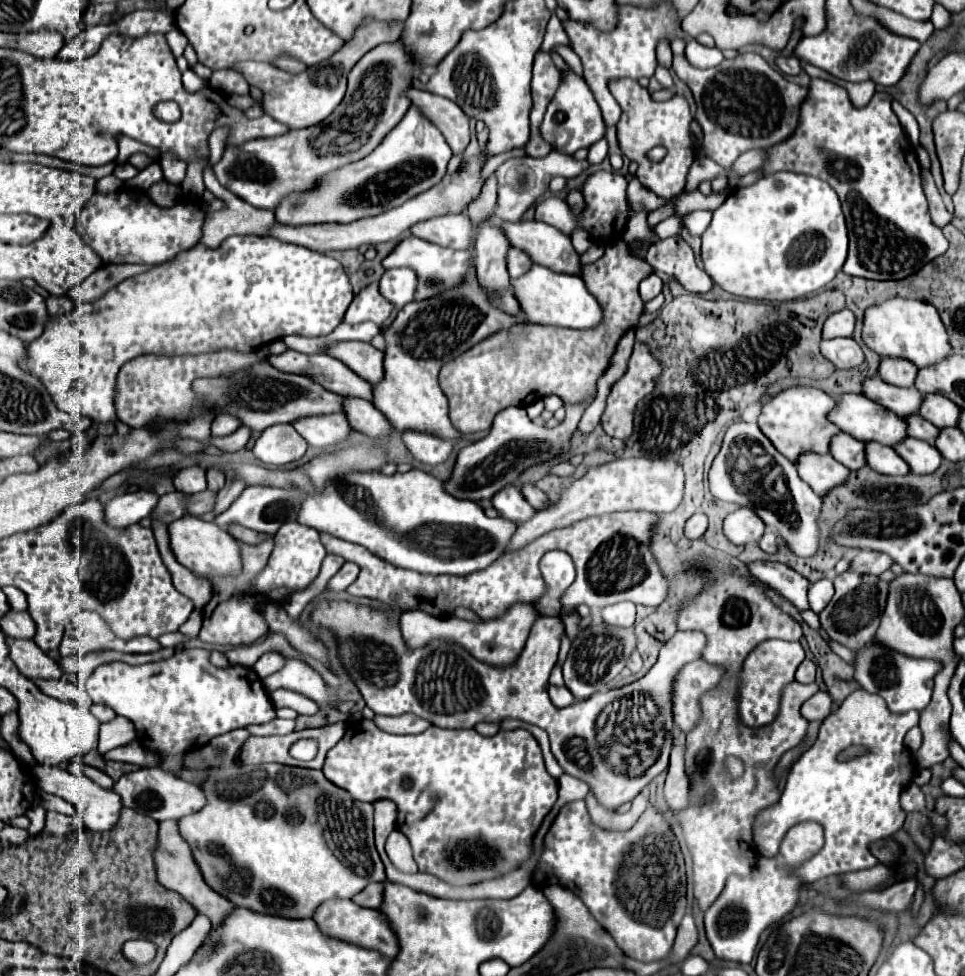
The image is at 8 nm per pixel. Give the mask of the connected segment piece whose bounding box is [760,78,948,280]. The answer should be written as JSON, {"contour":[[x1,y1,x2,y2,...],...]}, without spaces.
{"contour":[[812,78,808,94,800,106,798,132,794,132,784,142,778,142,768,148,766,160,760,170,762,176,780,170,810,174,828,182,834,188,842,202,848,224,850,250,842,270,850,276,872,280,902,280,918,272,924,264,928,264,948,248,948,240,944,238,942,230,936,228,930,220,928,202,920,186,920,164,904,128,900,126,892,110,892,96,886,92,876,92,864,108,856,108,842,86]]}

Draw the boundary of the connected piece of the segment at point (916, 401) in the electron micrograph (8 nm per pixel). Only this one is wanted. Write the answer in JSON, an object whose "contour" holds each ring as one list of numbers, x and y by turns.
{"contour":[[868,376,862,382,862,394,866,398,882,404,890,412,898,414,900,418,918,412,918,408,922,404,922,394,916,388,890,386,884,380,880,380,880,376]]}

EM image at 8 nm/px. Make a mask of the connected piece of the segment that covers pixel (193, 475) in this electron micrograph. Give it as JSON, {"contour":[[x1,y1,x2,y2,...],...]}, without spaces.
{"contour":[[200,466,180,468,172,476,172,482,174,482,174,488,184,494,196,494,196,492,206,490,206,474,204,474,204,468]]}

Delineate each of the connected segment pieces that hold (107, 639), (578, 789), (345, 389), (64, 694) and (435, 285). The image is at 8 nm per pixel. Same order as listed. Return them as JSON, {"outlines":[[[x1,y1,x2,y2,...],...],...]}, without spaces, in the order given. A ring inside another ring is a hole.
{"outlines":[[[78,612,66,626,64,638,60,642,60,656,84,656,96,650,118,650,118,652,154,652,156,642,148,636,138,636,130,640,118,638,104,618,96,612]],[[562,774,560,778,560,790,558,790,558,800,554,804,556,812,568,804,568,802,574,802,574,800,584,800,586,794,588,794,588,784,570,776,570,774]],[[286,350,284,354,270,356,268,362,282,372,308,376,338,396,372,400,372,386,354,374,346,364,328,354,302,354,296,350]],[[32,680,32,682,46,696,52,696,52,698,64,700,64,702,74,702,76,700,76,686,66,682,66,680]],[[404,238,384,260,382,266,384,268,400,268,400,266,410,266,414,268,414,272,418,274,418,292,416,292,416,300,426,300,438,292,444,292,446,288,458,286,464,280,464,274,470,266,470,252,468,250,452,250,452,248,442,248,436,246,432,242,420,240,420,238]]]}

